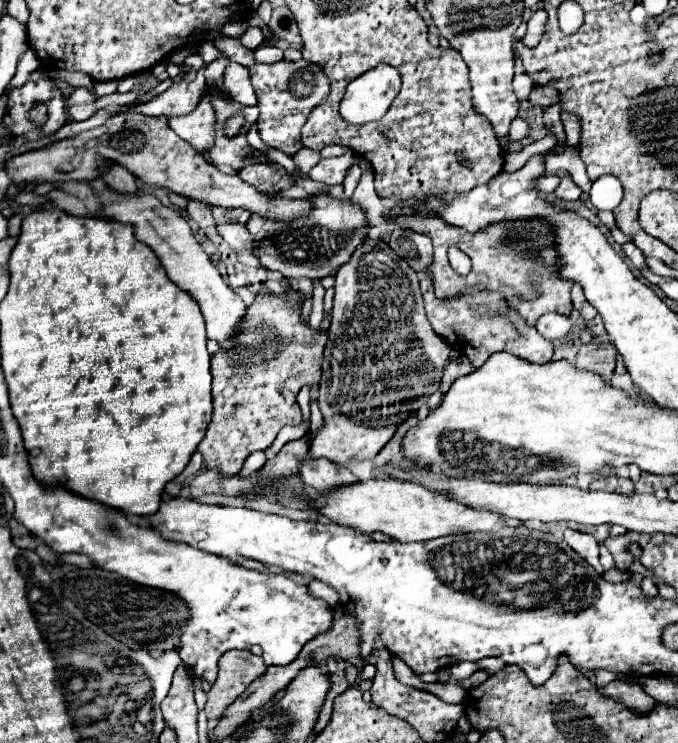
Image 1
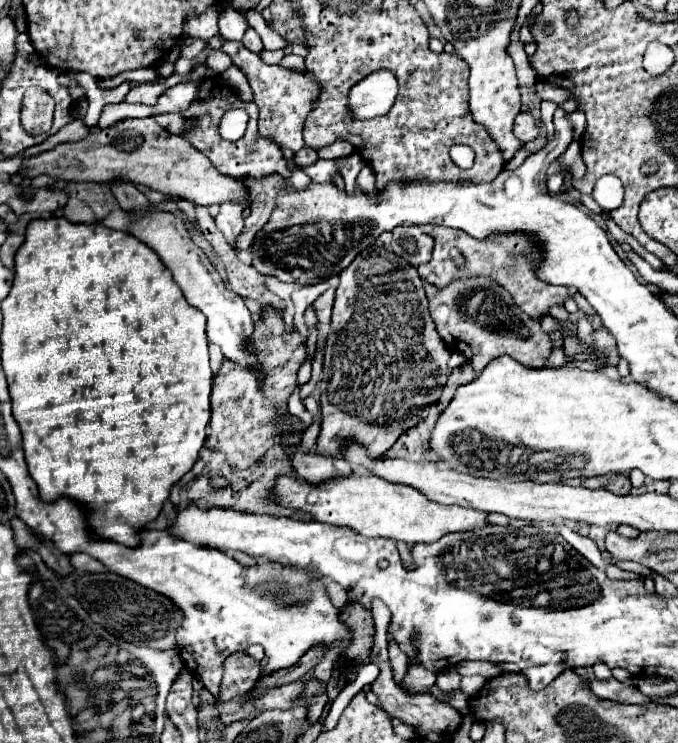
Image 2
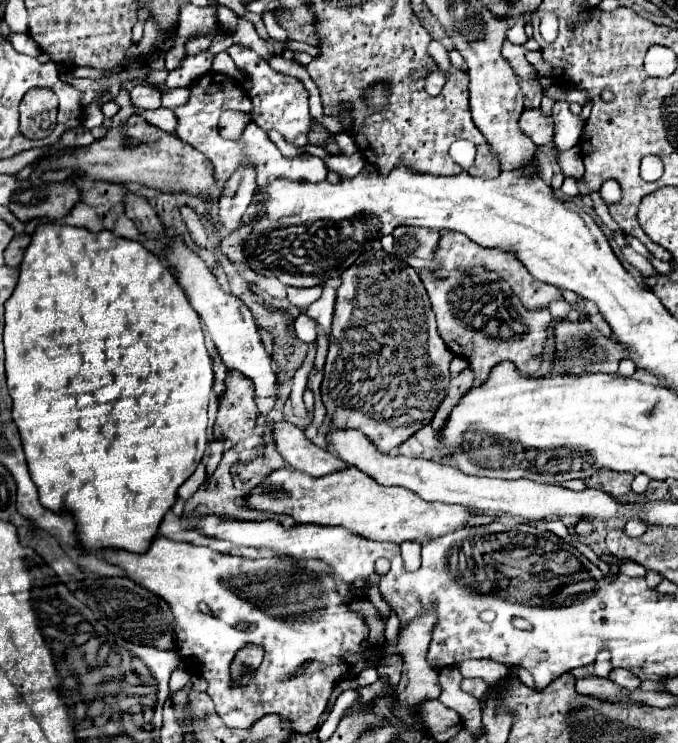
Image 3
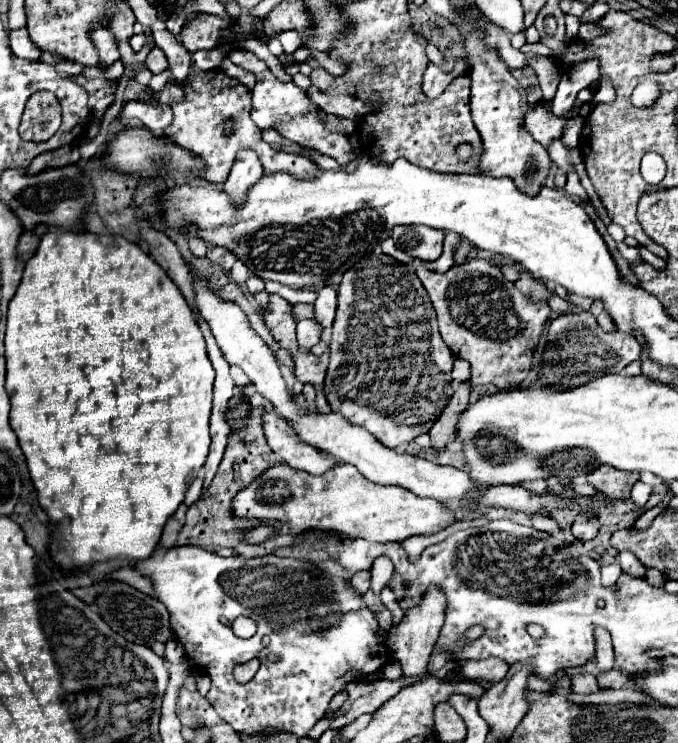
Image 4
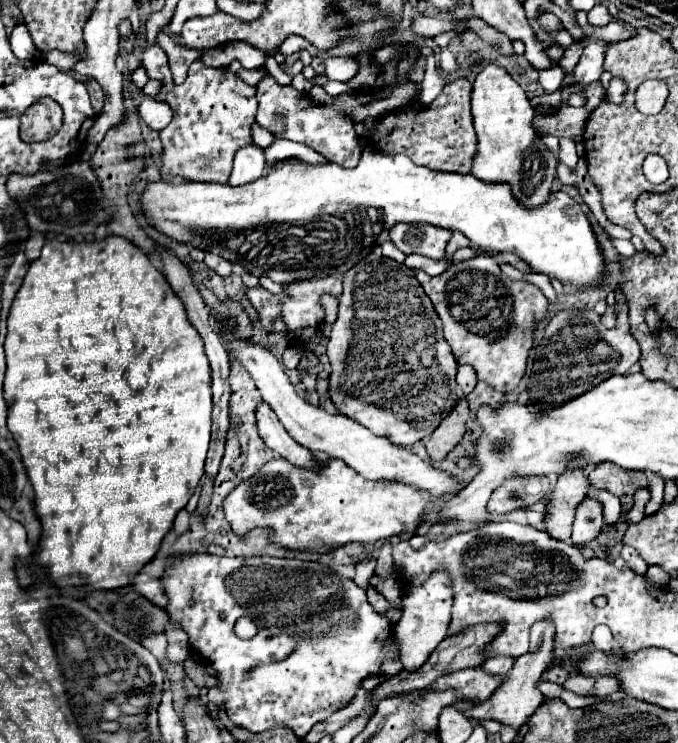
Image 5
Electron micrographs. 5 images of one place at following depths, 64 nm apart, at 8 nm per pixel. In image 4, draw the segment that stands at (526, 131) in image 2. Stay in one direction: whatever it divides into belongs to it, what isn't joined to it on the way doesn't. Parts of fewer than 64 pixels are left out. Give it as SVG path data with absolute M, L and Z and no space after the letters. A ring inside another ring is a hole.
M538 106L538 108L532 108L528 114L526 114L526 120L524 120L524 128L528 128L530 136L542 144L544 148L548 148L554 140L558 140L562 136L562 126L564 126L564 118L558 118L554 116L550 110L546 110L544 106Z

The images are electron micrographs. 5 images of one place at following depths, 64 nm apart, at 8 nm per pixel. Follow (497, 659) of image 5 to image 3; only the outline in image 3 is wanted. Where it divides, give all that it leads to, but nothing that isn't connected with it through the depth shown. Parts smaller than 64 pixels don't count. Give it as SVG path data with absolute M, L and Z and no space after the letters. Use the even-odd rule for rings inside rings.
M464 660L462 664L458 664L458 670L464 678L482 678L490 686L510 674L508 666L492 660Z

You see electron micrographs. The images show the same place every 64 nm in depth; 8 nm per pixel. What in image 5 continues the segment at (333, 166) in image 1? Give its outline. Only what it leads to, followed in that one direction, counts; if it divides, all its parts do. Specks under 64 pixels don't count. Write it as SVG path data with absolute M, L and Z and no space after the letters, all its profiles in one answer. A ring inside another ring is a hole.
M194 62L186 82L174 86L166 102L170 104L174 118L160 130L164 148L162 174L224 184L230 176L236 150L254 144L252 124L256 114L256 88L244 84L228 68L210 68L202 62Z

